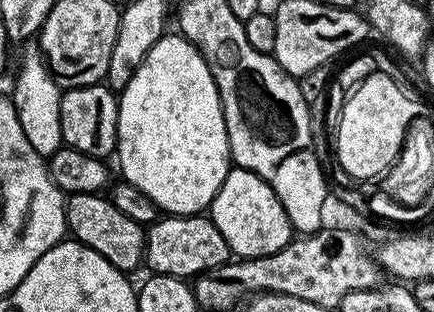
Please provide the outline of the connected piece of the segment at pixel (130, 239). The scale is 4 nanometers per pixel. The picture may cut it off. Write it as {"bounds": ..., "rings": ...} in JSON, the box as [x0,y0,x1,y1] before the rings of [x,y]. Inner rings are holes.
{"bounds":[65,194,146,273],"rings":[[[104,194],[69,195],[65,201],[65,226],[76,242],[95,249],[99,257],[107,257],[107,261],[111,261],[115,269],[133,273],[137,266],[142,266],[146,228],[131,221],[127,213],[119,213],[119,209],[115,209],[115,205]]]}

